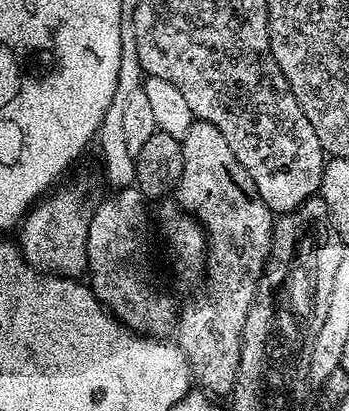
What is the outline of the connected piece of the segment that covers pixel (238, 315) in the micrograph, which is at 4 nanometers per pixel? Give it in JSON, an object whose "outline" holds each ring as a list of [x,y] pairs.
{"outline":[[[196,120],[183,142],[183,166],[177,201],[203,226],[207,235],[207,260],[203,290],[177,313],[177,344],[191,364],[196,382],[208,394],[230,394],[241,363],[241,339],[249,307],[255,298],[263,265],[271,254],[273,214],[257,195],[249,171],[237,163],[225,135],[213,123]]]}

